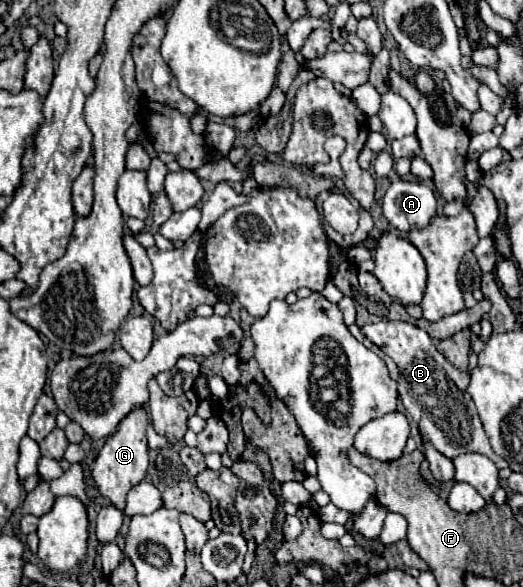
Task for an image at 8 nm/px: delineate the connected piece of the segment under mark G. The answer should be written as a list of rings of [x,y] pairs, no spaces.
[[[144,406],[134,408],[120,424],[118,430],[106,440],[102,450],[96,456],[92,478],[104,498],[108,498],[116,508],[124,510],[126,494],[132,486],[140,484],[146,476],[148,468],[148,444],[146,444],[146,426],[148,426],[148,412]]]

